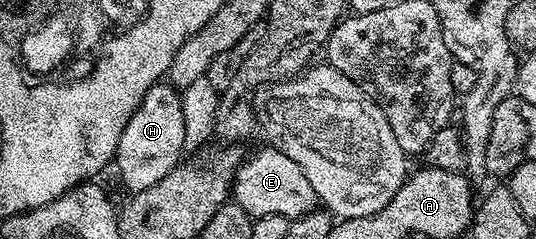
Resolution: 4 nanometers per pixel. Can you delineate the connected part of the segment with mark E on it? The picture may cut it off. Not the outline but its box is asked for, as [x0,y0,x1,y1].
[232,146,319,218]

